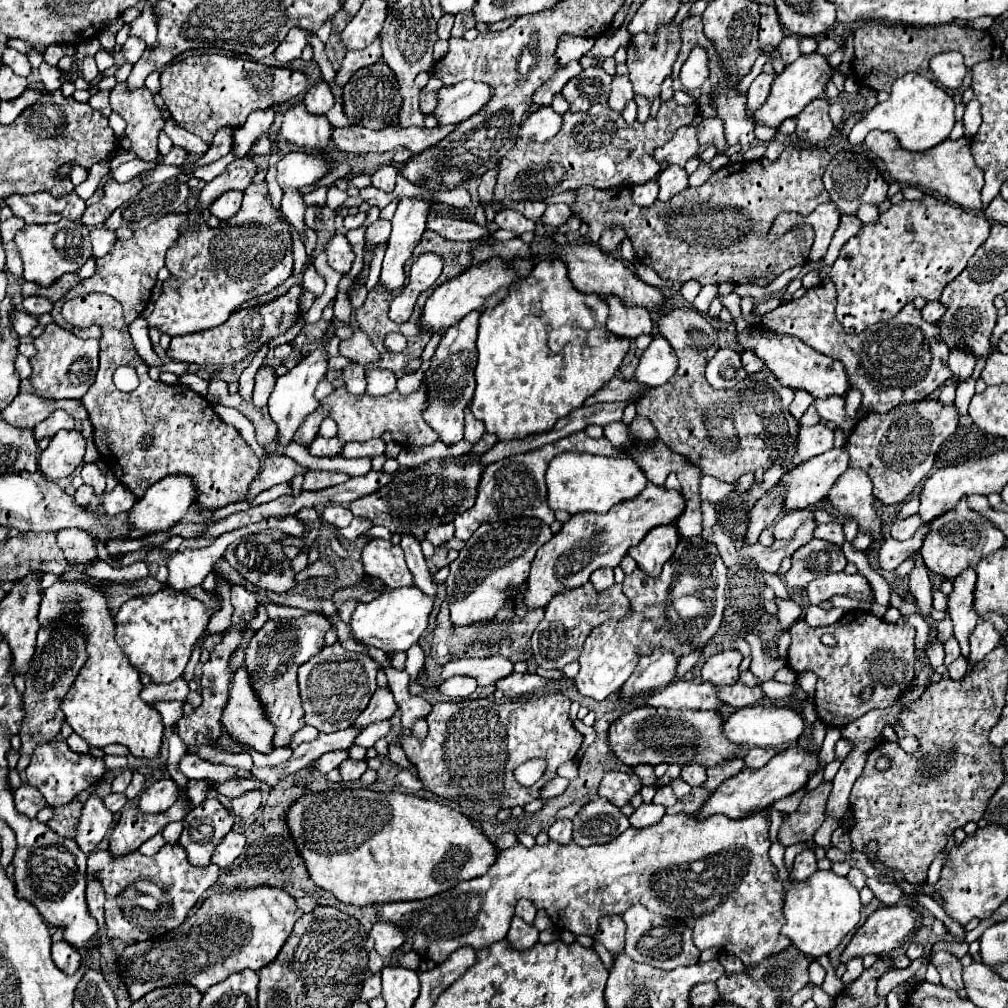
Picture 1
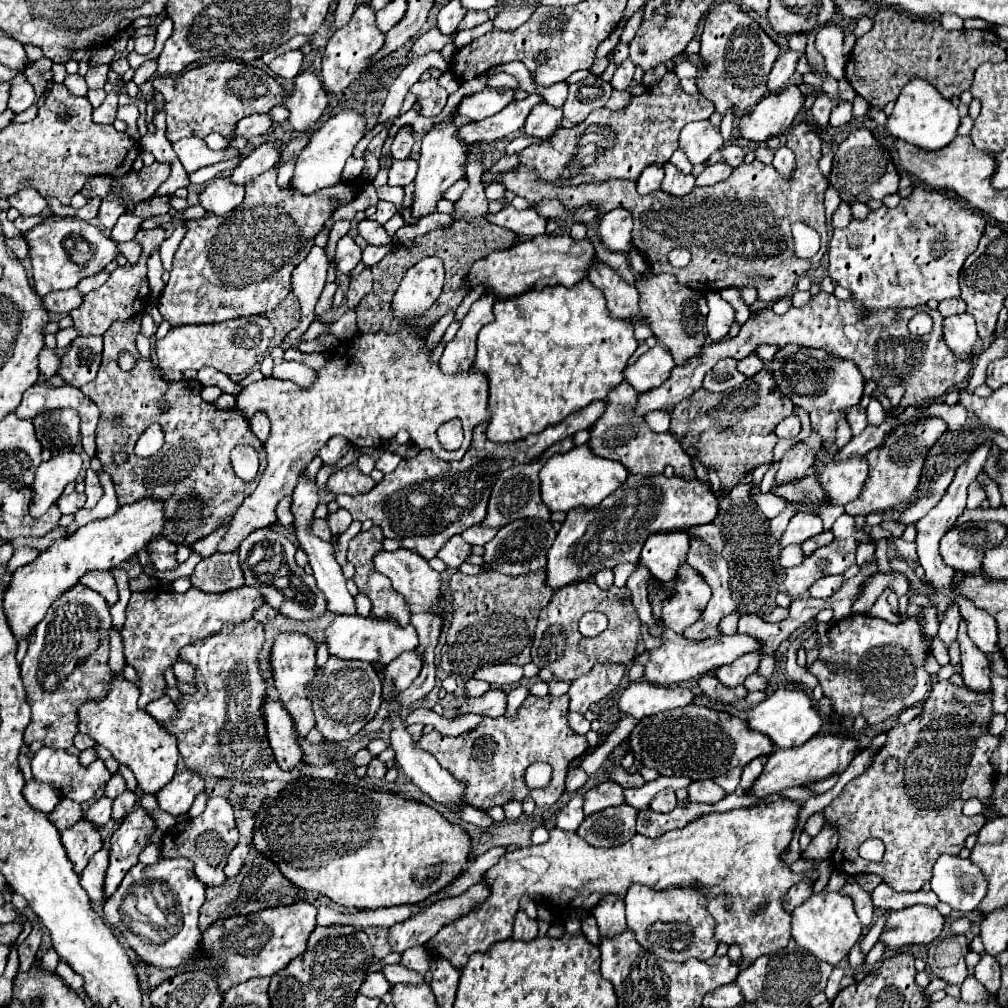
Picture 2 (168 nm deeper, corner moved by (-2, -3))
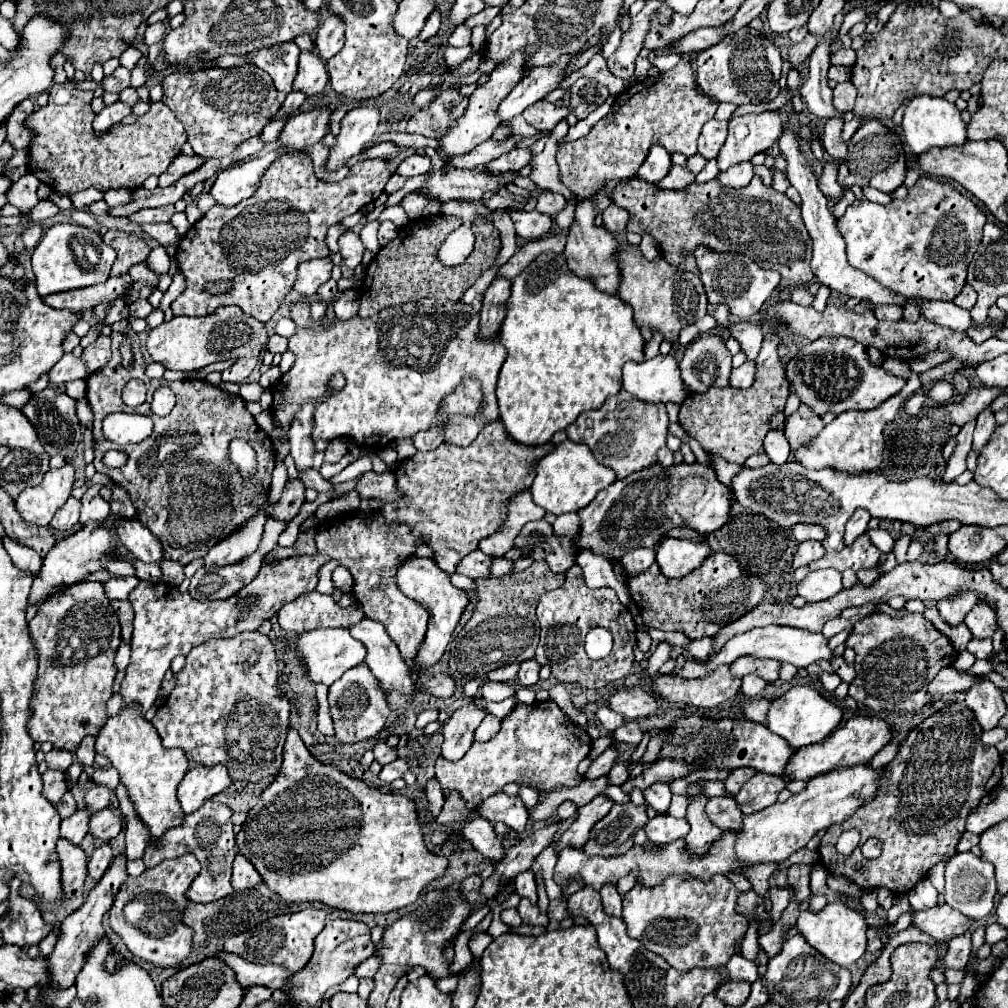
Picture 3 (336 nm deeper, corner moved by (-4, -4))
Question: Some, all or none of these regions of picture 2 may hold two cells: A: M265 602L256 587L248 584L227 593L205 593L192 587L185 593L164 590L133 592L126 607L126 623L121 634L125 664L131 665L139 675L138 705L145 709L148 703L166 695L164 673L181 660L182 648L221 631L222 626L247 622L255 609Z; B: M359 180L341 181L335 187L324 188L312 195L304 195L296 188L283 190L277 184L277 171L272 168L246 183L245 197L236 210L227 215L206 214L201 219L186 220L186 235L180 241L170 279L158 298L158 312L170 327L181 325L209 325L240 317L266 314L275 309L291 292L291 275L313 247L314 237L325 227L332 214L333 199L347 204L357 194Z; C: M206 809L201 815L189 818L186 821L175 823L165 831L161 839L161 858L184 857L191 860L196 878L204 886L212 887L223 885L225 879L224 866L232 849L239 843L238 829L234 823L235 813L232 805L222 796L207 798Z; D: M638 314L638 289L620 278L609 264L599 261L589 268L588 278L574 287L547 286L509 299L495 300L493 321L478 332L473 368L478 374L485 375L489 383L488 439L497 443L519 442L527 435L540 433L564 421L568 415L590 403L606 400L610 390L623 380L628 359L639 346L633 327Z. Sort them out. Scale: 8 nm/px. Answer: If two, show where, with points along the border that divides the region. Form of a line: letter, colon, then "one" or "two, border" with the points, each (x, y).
A: one
B: one
C: one
D: two, border (586, 279), (603, 294), (608, 313), (612, 317), (632, 322)

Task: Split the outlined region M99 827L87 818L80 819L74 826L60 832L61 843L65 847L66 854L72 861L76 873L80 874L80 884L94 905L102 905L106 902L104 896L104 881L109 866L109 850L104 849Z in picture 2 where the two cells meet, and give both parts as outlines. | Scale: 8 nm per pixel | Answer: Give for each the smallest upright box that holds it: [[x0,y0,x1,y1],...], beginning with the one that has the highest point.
[[60,818,103,873],[80,849,109,905]]

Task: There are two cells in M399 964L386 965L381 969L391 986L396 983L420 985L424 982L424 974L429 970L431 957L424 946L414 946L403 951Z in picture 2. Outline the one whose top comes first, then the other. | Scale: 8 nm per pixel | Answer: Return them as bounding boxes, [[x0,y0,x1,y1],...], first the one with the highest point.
[[400,946,431,976],[381,964,425,986]]

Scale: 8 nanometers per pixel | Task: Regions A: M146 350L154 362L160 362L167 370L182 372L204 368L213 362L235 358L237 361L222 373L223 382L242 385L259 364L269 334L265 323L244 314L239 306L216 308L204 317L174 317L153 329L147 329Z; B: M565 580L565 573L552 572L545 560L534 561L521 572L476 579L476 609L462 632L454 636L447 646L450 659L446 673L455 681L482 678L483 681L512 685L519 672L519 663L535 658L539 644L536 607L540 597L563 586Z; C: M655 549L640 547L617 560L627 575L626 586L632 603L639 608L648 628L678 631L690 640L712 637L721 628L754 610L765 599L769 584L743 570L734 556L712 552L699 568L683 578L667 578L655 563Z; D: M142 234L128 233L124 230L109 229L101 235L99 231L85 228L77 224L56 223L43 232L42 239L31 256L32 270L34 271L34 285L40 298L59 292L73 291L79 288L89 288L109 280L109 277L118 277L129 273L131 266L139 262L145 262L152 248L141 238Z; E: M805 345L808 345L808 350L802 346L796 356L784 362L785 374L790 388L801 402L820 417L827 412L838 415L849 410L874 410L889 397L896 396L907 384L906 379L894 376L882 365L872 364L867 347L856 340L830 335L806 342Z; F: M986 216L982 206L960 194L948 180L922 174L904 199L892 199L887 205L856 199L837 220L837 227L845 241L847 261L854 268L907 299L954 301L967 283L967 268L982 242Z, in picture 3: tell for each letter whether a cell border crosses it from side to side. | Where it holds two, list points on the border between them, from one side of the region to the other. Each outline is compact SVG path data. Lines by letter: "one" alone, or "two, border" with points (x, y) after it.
A: one
B: two, border (518, 663), (510, 662), (495, 667), (486, 675), (487, 679)
C: two, border (655, 563), (652, 563), (637, 574), (627, 576)
D: two, border (103, 235), (102, 240), (115, 252), (115, 259), (110, 268), (111, 276)
E: one
F: one

